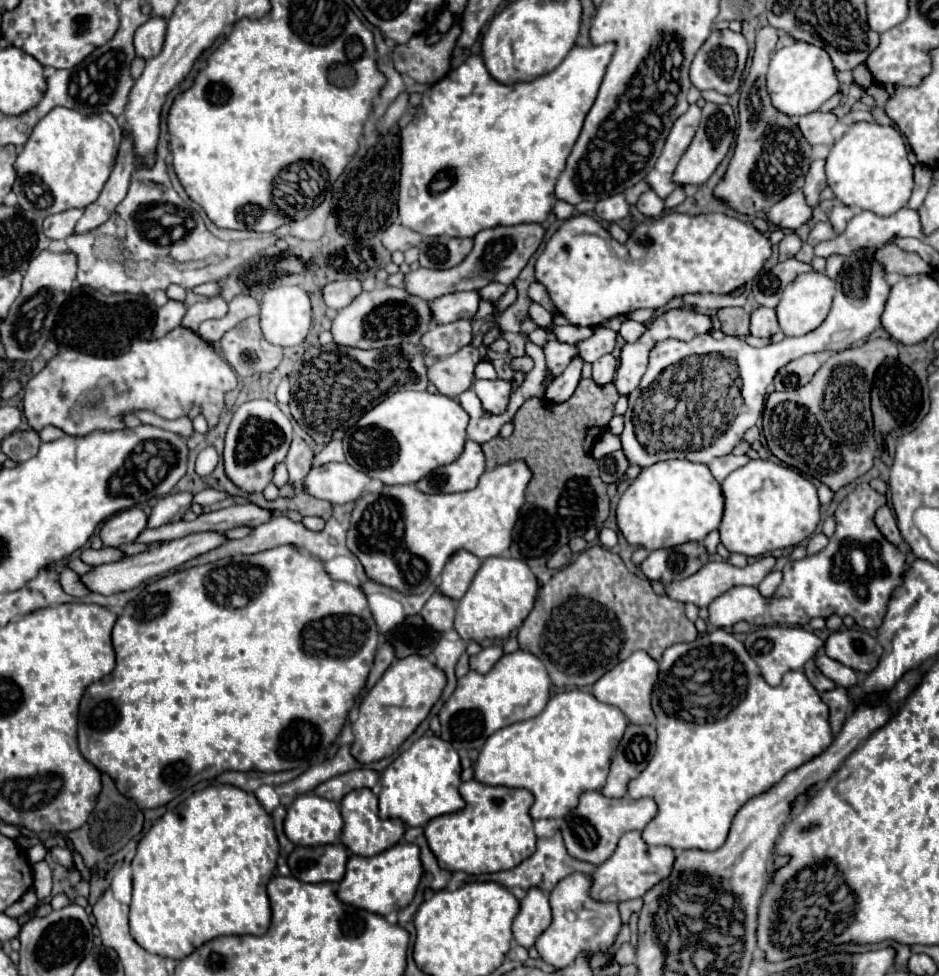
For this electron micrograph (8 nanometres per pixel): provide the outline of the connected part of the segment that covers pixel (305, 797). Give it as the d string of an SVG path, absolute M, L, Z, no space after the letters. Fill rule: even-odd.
M312 792L298 796L284 820L288 840L298 846L334 844L340 840L342 826L340 806Z

